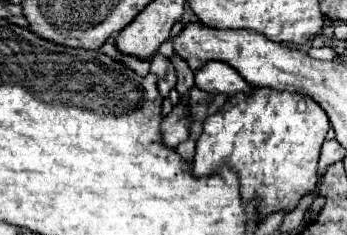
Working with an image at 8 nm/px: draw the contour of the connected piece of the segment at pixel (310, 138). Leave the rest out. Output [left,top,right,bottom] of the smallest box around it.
[192,87,330,217]

